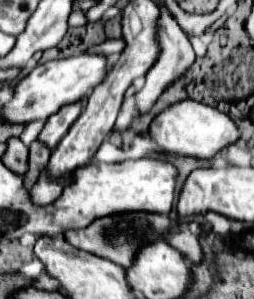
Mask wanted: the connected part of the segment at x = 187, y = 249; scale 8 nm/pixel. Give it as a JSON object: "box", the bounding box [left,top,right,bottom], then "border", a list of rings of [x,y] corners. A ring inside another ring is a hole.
{"box":[167,221,203,265],"border":[[[191,221],[189,225],[183,225],[179,231],[167,235],[167,243],[173,245],[177,251],[183,253],[183,257],[191,265],[199,265],[203,261],[203,249],[199,243],[199,237],[203,233],[203,227],[197,221]]]}

